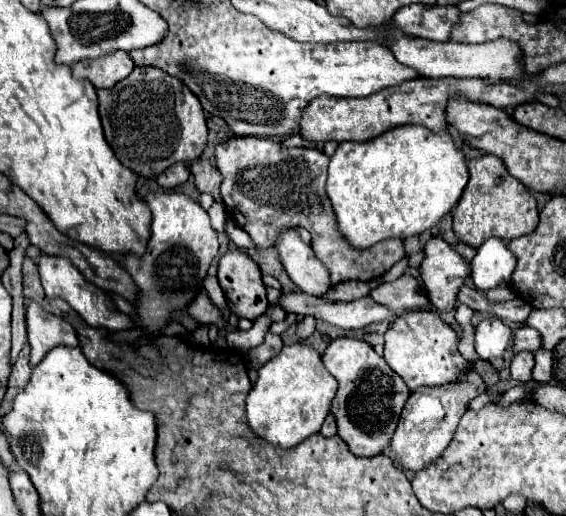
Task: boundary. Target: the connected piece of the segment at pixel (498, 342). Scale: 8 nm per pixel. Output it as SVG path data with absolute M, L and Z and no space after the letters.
M487 318L477 326L475 348L483 360L491 356L503 356L511 344L511 328L499 318Z

